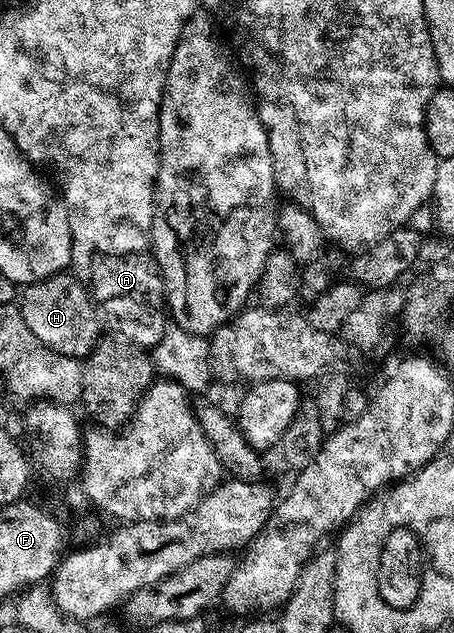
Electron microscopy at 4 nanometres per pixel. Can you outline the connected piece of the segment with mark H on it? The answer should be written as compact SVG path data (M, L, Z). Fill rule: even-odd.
M64 272L26 283L17 298L21 316L25 316L25 325L33 331L33 336L41 340L57 356L86 359L87 353L99 342L101 315L86 285L79 282L74 273Z

